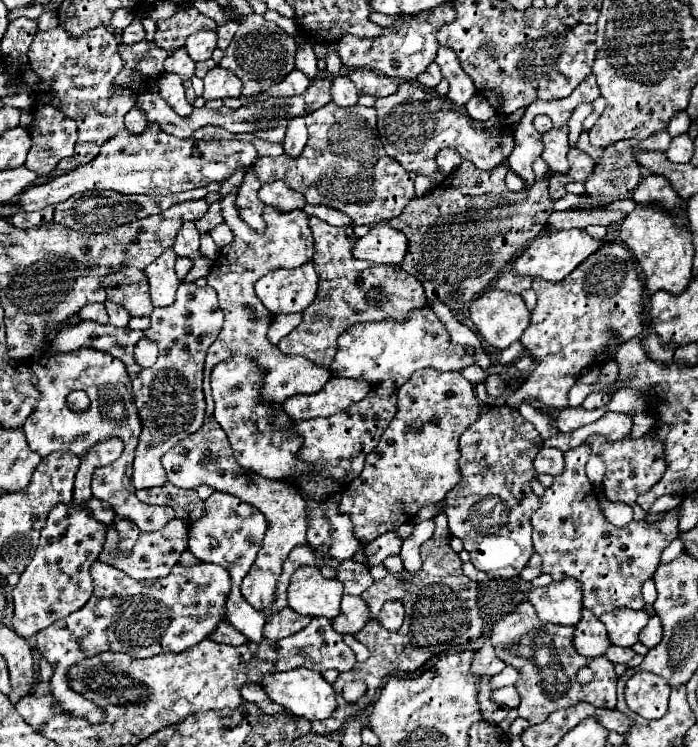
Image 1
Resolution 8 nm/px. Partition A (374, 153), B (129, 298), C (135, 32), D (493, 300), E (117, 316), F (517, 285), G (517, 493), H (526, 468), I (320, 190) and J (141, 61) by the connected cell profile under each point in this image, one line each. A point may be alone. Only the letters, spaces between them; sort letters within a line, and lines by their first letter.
A I
B
C
D
E
F
G H
J

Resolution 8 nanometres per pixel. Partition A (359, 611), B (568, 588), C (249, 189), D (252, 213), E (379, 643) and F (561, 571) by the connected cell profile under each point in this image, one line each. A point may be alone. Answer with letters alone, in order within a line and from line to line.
A
B
C D
E
F

